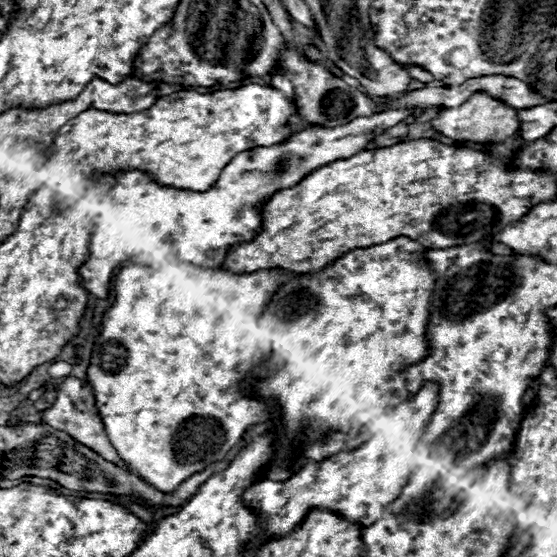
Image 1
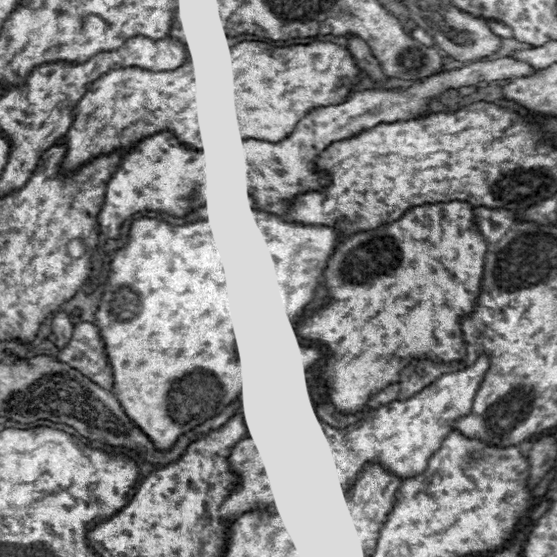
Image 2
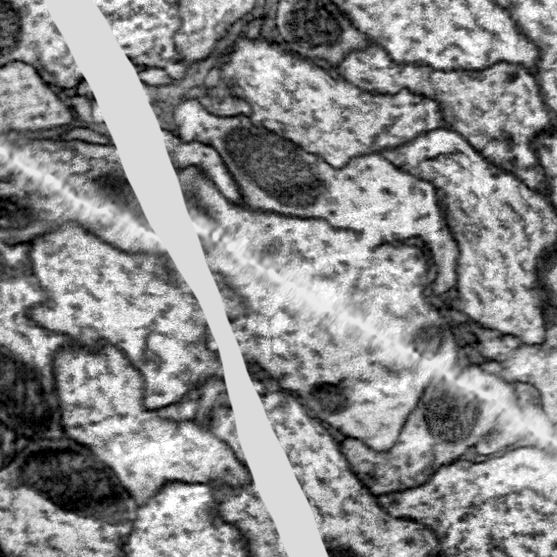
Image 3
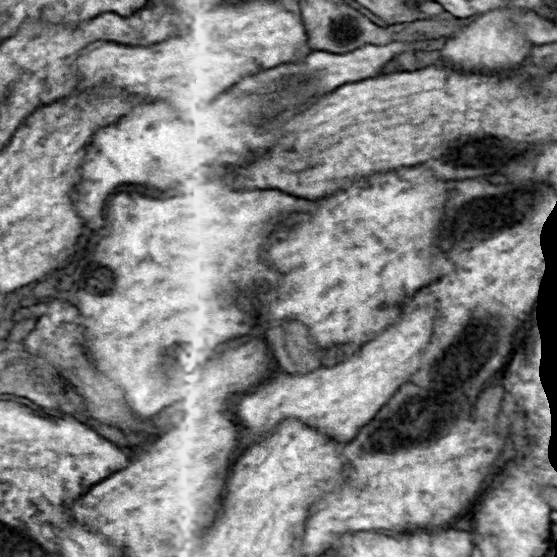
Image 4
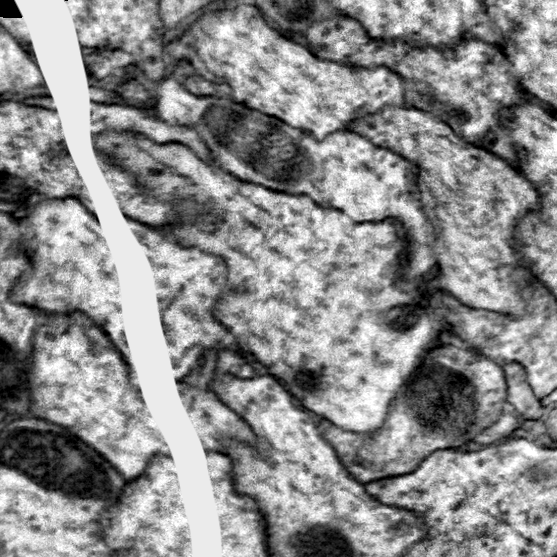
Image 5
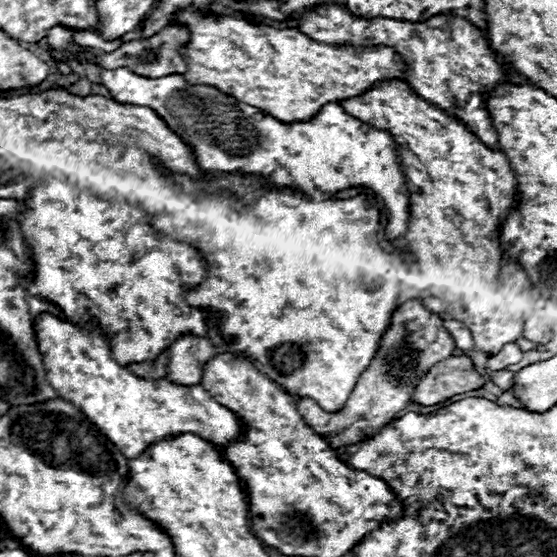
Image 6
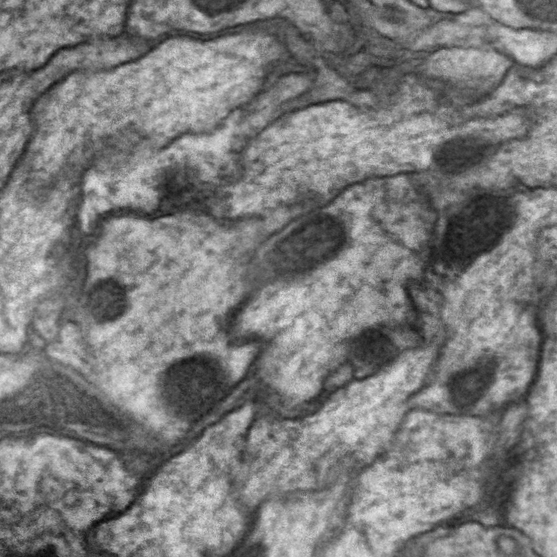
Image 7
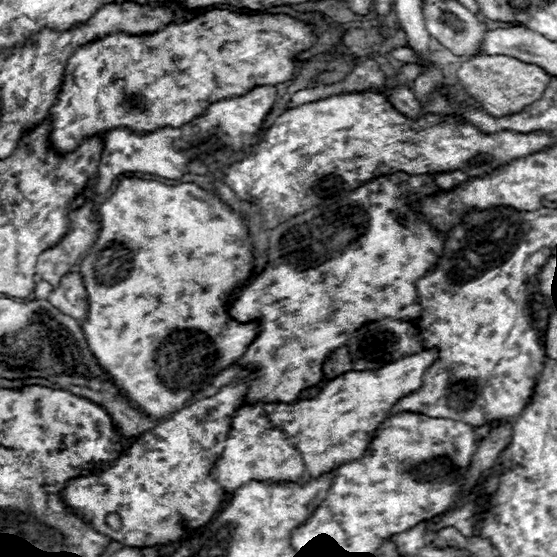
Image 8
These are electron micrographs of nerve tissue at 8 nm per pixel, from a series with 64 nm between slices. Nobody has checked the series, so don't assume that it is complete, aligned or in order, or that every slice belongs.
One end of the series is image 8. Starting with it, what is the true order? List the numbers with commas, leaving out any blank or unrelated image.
8, 7, 2, 1, 4, 6, 3, 5

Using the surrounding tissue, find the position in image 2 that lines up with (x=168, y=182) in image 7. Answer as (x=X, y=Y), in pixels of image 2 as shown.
(x=192, y=193)

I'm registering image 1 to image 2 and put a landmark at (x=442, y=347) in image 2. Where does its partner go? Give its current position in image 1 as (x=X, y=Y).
(x=378, y=390)

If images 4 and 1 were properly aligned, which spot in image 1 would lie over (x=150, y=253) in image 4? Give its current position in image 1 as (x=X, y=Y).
(x=164, y=326)

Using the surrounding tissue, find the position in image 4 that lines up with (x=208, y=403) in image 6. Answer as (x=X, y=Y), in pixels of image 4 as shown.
(x=271, y=385)

